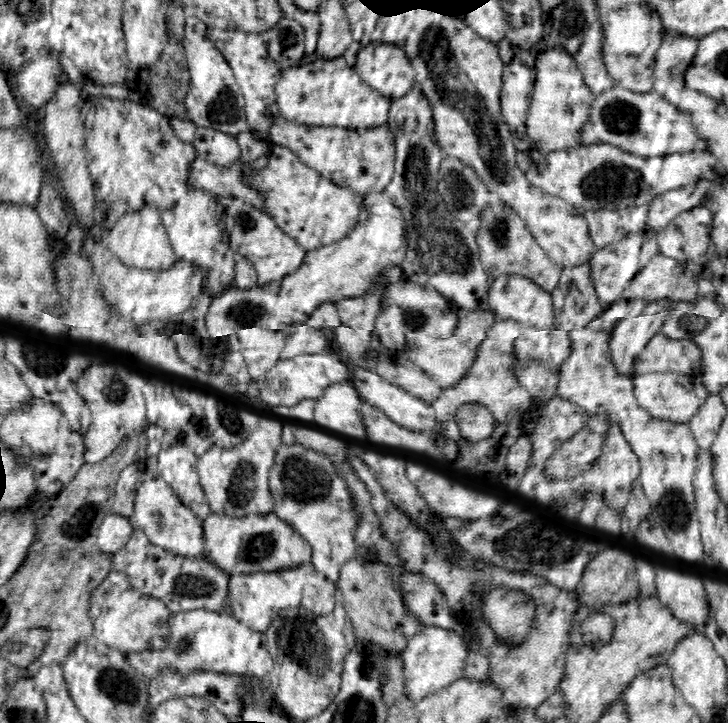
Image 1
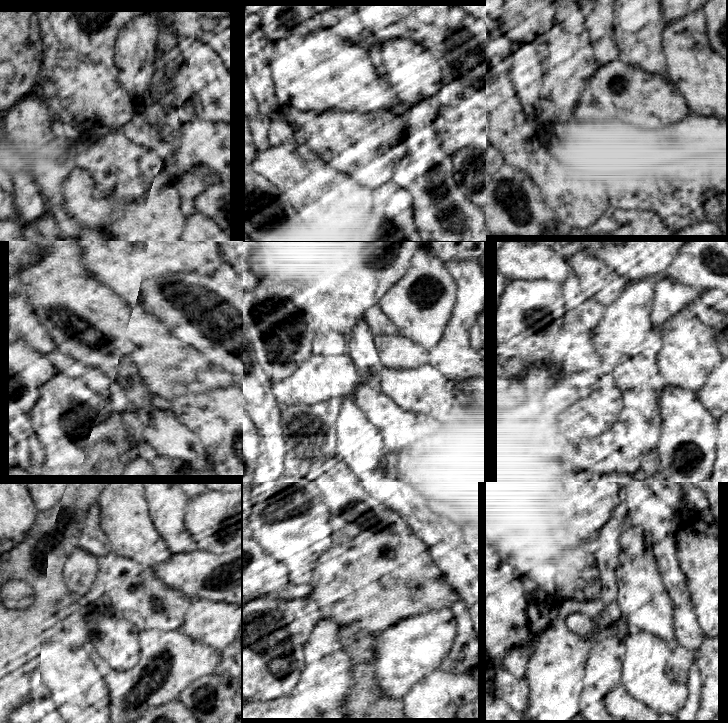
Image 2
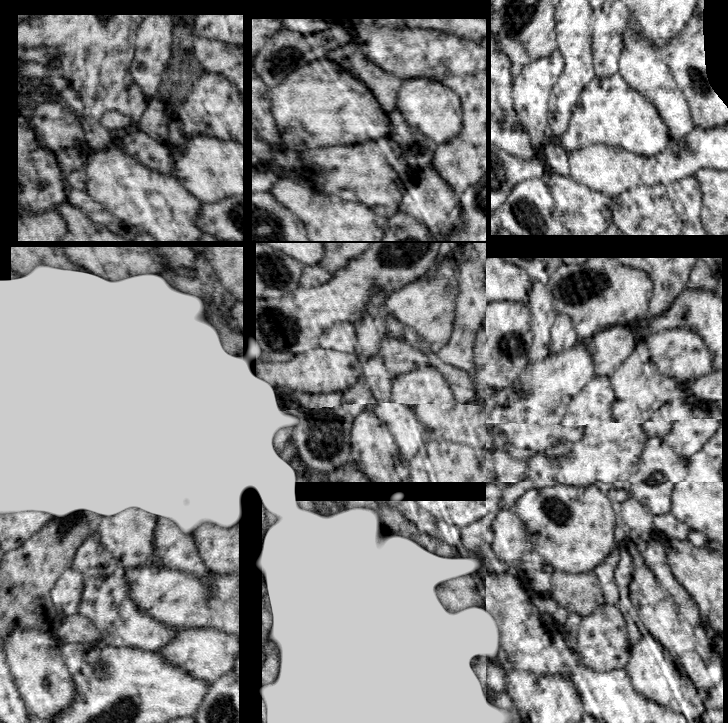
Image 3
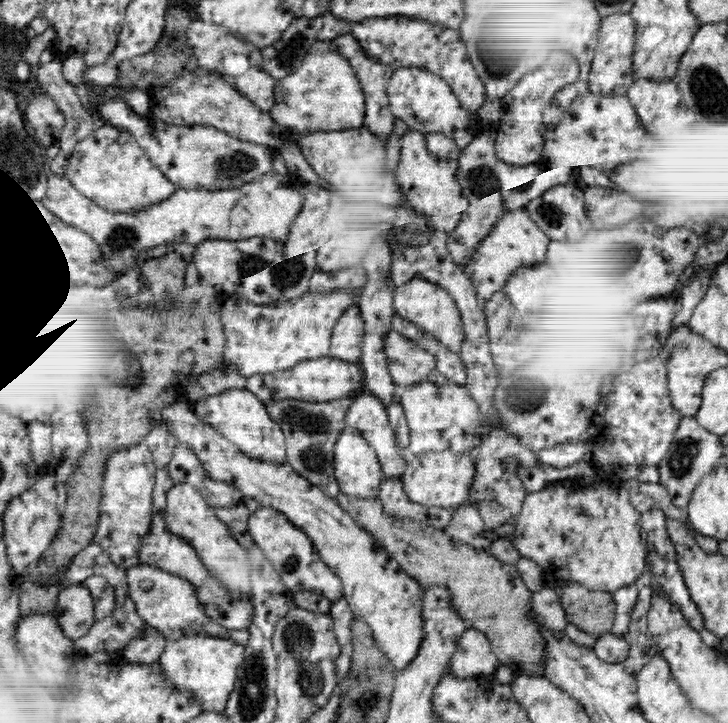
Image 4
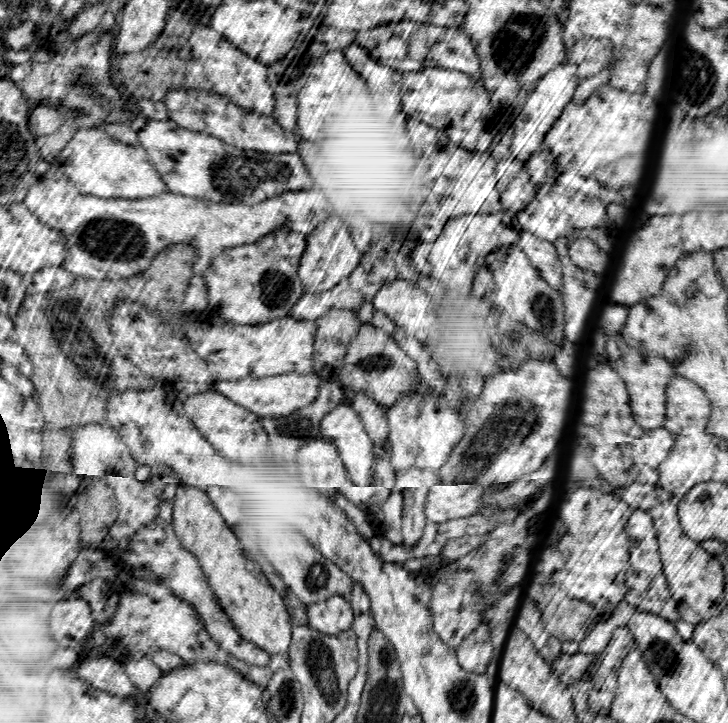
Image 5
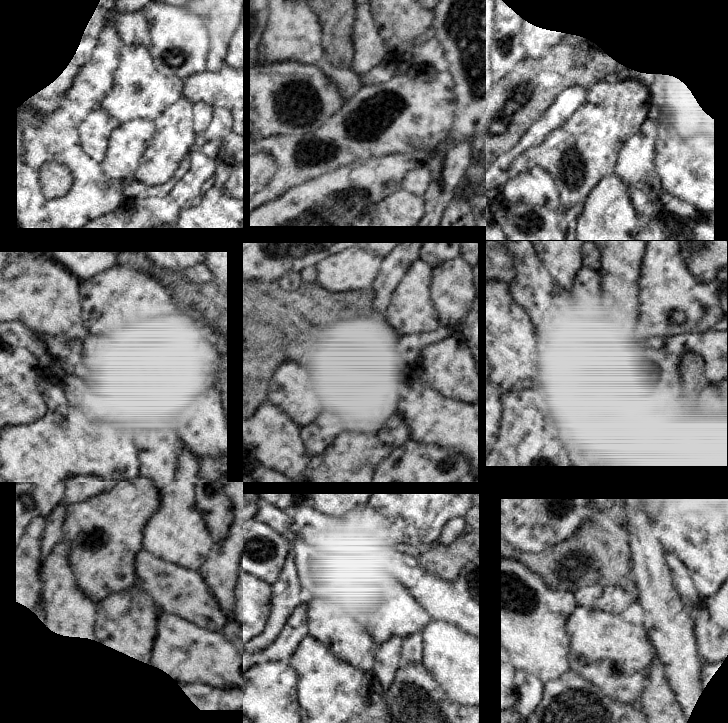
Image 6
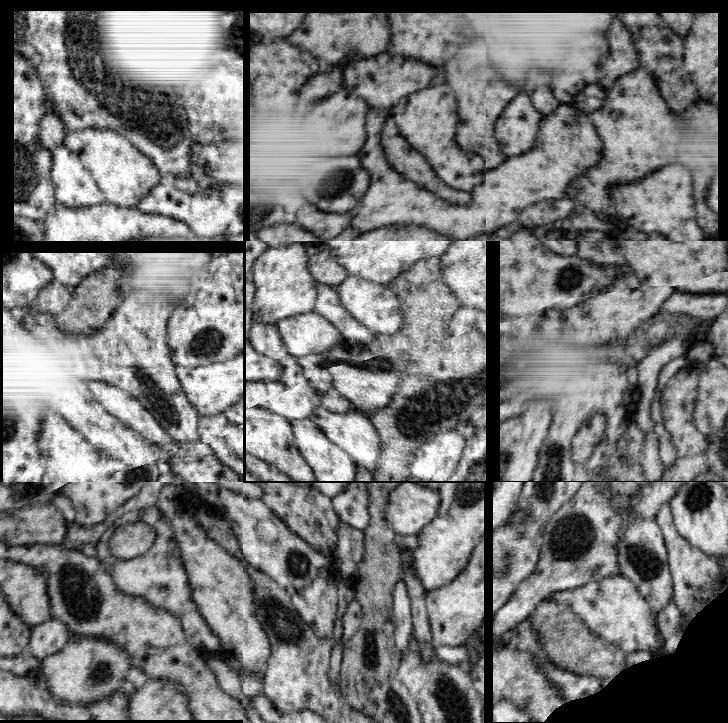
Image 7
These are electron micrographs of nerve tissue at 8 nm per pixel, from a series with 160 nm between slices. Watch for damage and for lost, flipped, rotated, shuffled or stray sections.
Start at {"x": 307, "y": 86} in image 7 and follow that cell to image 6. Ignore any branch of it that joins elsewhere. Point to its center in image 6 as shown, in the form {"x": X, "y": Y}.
{"x": 286, "y": 591}

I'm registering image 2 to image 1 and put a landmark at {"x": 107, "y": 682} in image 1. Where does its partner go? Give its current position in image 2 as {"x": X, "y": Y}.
{"x": 99, "y": 700}

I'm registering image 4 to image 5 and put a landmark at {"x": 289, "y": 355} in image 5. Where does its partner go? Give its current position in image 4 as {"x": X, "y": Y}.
{"x": 306, "y": 349}

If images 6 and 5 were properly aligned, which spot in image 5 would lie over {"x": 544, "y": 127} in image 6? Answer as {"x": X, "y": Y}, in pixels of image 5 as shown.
{"x": 352, "y": 676}

